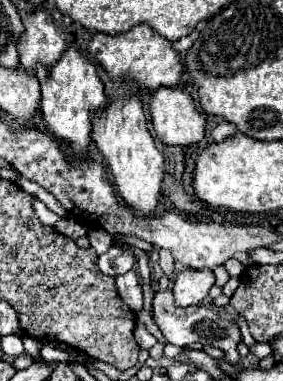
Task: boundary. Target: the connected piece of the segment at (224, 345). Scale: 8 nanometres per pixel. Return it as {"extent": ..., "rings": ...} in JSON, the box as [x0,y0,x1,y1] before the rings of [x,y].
{"extent":[153,290,241,364],"rings":[[[159,290],[153,298],[155,322],[157,322],[159,330],[163,332],[163,336],[167,338],[169,344],[177,344],[177,346],[189,346],[193,342],[209,344],[209,346],[215,346],[215,348],[223,350],[227,362],[231,362],[231,364],[239,362],[237,344],[241,342],[241,332],[239,332],[239,326],[235,324],[235,320],[227,320],[207,306],[187,306],[187,308],[175,306],[173,298],[175,296],[173,296],[171,290]]]}

